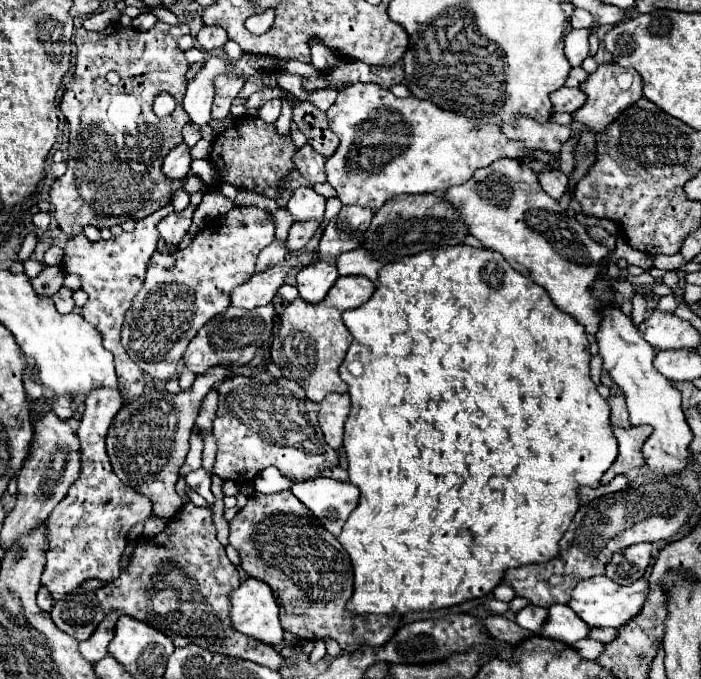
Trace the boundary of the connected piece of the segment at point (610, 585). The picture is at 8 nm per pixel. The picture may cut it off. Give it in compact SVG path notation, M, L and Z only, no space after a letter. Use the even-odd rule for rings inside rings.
M595 576L595 578L587 578L581 584L575 586L575 592L569 600L569 607L589 628L619 628L623 624L627 624L643 606L647 598L647 580L641 578L629 586L619 586L615 582L611 582L607 576Z

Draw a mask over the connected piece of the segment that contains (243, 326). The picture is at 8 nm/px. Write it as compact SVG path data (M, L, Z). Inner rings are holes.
M267 304L255 310L239 310L239 308L227 308L225 312L221 312L219 316L215 316L215 320L207 322L197 336L189 342L185 354L183 354L183 362L185 366L195 372L195 374L205 374L215 366L223 366L231 372L237 372L241 366L245 366L255 352L271 340L273 334L273 324L275 324L275 306Z

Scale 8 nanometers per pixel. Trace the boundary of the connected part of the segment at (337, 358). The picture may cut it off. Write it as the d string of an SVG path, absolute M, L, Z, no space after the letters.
M341 276L319 304L307 304L297 298L285 308L279 336L271 346L271 358L283 370L285 378L295 380L305 390L311 402L323 402L329 392L347 392L347 384L337 374L337 368L353 340L351 332L343 324L343 312L365 304L373 290L375 284L363 276Z

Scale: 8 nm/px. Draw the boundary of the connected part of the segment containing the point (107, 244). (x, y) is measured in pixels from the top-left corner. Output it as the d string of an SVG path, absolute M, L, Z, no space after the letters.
M169 204L167 208L153 212L151 216L147 216L143 220L138 220L133 232L123 232L121 236L113 236L111 240L91 242L85 234L79 234L79 236L67 240L63 246L61 268L67 274L77 274L81 278L81 290L85 290L89 294L89 302L81 308L81 316L89 324L99 328L99 332L103 334L105 348L115 356L115 370L117 370L117 376L119 376L119 382L121 382L121 388L123 388L123 394L127 396L127 400L131 400L143 392L145 380L143 380L143 370L139 370L139 366L127 356L125 348L121 346L119 332L123 326L123 316L125 316L127 308L131 306L131 300L143 288L147 262L153 256L153 252L157 250L159 234L157 234L155 226L159 220L163 220L171 212L173 212L173 206Z

